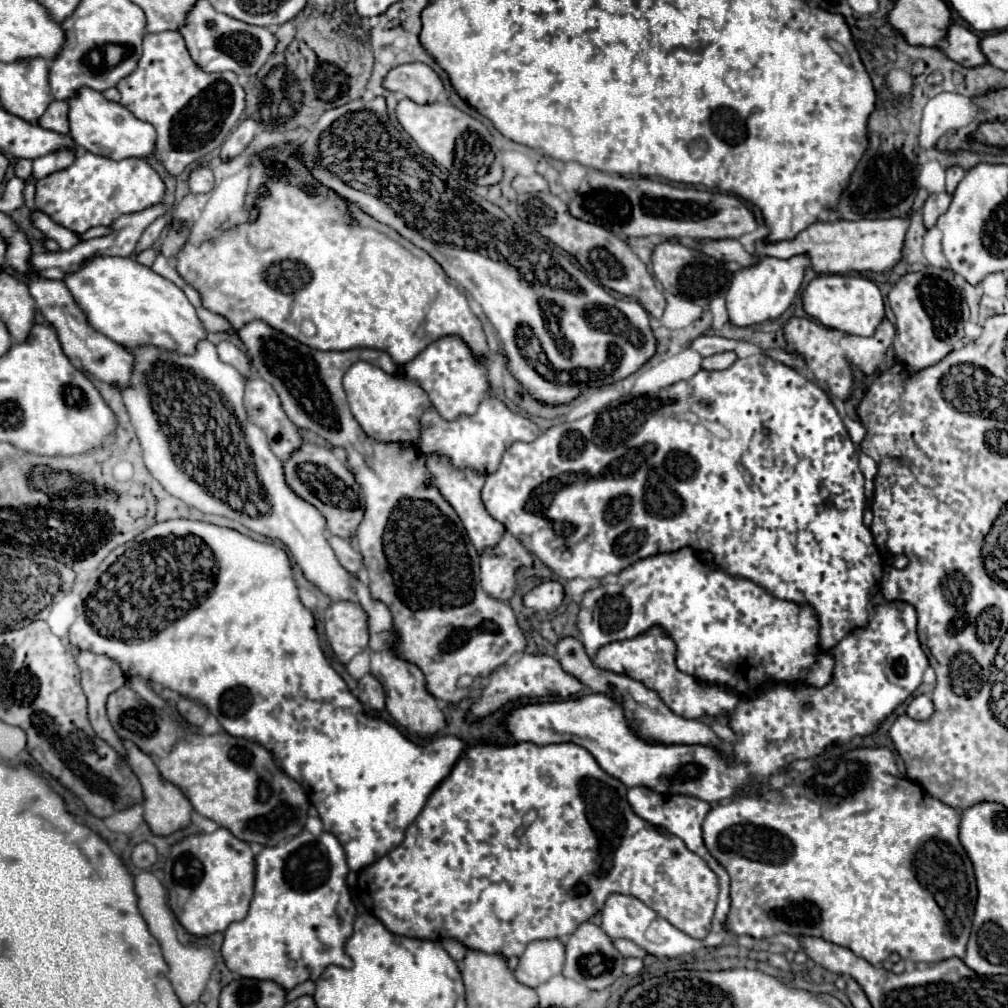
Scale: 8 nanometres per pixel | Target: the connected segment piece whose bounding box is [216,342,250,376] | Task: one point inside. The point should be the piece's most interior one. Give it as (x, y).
(228, 353)

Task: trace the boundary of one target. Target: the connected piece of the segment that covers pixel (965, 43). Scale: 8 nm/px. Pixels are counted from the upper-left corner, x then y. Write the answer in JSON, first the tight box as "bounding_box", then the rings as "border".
{"bounding_box":[942,24,986,68],"border":[[[950,24],[948,32],[944,36],[944,42],[942,42],[942,46],[944,46],[942,52],[946,58],[950,58],[966,68],[972,68],[972,66],[986,62],[984,54],[978,48],[978,42],[980,42],[980,38],[974,32],[970,32],[968,28]]]}

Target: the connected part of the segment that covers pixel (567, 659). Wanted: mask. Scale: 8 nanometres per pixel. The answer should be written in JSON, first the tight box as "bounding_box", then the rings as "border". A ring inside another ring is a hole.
{"bounding_box":[556,638,722,748],"border":[[[564,638],[564,640],[560,640],[558,646],[556,646],[556,652],[558,652],[558,660],[560,660],[562,668],[570,676],[578,678],[592,692],[606,694],[606,696],[610,696],[614,702],[618,702],[622,706],[630,730],[640,740],[646,740],[648,744],[702,744],[702,746],[710,746],[710,748],[720,748],[722,746],[722,740],[716,736],[716,732],[710,726],[706,726],[700,720],[688,720],[688,718],[676,716],[660,700],[660,696],[654,690],[646,688],[642,682],[636,682],[636,680],[632,680],[628,676],[622,676],[622,674],[614,674],[614,672],[596,668],[592,664],[592,660],[586,656],[584,646],[576,638]]]}

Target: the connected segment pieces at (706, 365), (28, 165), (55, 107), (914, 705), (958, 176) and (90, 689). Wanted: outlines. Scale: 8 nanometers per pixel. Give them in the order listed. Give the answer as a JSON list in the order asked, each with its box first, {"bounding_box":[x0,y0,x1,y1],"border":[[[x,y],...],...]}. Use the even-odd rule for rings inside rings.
[{"bounding_box":[702,352,738,370],"border":[[[722,352],[722,354],[714,354],[714,356],[708,356],[704,358],[702,362],[702,368],[704,370],[726,370],[730,368],[730,364],[734,364],[738,356],[734,352]]]},{"bounding_box":[14,160,32,180],"border":[[[14,160],[14,172],[20,180],[26,180],[32,176],[32,162],[30,160]]]},{"bounding_box":[38,100,68,134],"border":[[[52,100],[46,112],[38,118],[38,126],[58,134],[68,134],[68,104],[64,100]]]},{"bounding_box":[906,696,934,720],"border":[[[916,696],[910,706],[908,706],[908,712],[906,712],[912,720],[928,720],[932,714],[934,714],[934,704],[928,696]]]},{"bounding_box":[946,166,964,194],"border":[[[958,166],[948,168],[948,170],[946,170],[946,192],[948,192],[948,194],[954,194],[958,182],[960,182],[962,178],[964,178],[964,170],[962,170],[962,168],[958,168]]]},{"bounding_box":[78,652,126,758],"border":[[[80,652],[78,668],[82,672],[82,690],[88,698],[88,718],[96,736],[106,740],[106,744],[110,744],[122,758],[126,758],[126,748],[106,718],[108,694],[126,684],[122,670],[110,658],[90,652]]]}]

